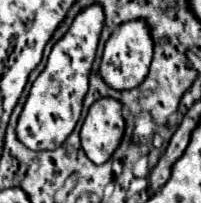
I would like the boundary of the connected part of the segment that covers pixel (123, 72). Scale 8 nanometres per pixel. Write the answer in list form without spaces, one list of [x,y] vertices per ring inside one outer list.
[[[144,19],[126,21],[118,27],[116,33],[110,35],[102,53],[99,74],[112,89],[134,89],[148,75],[154,53],[154,41],[150,33],[150,25]]]

